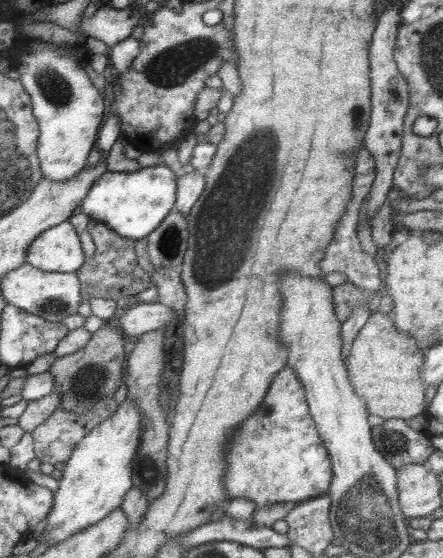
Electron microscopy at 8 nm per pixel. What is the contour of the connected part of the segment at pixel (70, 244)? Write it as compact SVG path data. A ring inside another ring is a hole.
M68 220L38 234L25 253L25 263L43 272L74 273L84 260L79 237Z

